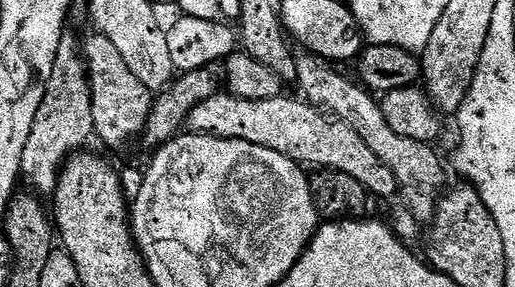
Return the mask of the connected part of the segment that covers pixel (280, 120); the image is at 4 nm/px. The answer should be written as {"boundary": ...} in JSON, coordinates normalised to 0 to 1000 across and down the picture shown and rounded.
{"boundary":[[[425,321],[404,334],[404,348],[375,383],[361,439],[371,467],[419,474],[435,488],[482,488],[482,502],[528,516],[528,530],[544,530],[544,544],[559,544],[569,564],[602,585],[676,599],[676,613],[699,627],[699,641],[707,641],[728,693],[757,690],[777,662],[761,585],[753,585],[753,571],[746,571],[746,557],[738,557],[730,530],[707,502],[707,488],[699,488],[682,439],[579,334],[474,348],[445,321]]]}

